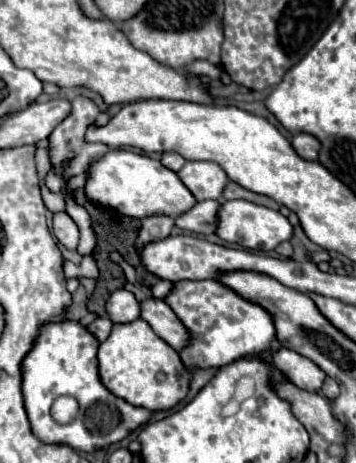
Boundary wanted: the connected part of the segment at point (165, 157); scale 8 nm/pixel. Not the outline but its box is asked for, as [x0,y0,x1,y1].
[162,151,186,171]

